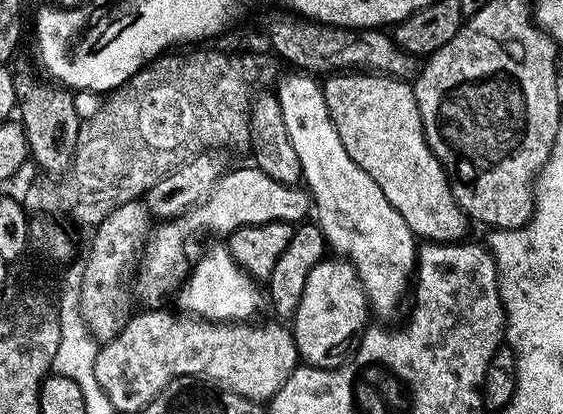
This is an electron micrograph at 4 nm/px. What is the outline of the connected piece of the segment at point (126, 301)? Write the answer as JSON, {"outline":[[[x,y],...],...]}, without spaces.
{"outline":[[[140,200],[118,205],[102,222],[93,227],[88,254],[82,262],[79,306],[82,319],[93,338],[100,344],[113,341],[134,314],[132,290],[129,285],[126,286],[126,282],[131,281],[134,267],[139,263],[139,256],[147,237],[151,235],[151,229],[151,212]]]}

